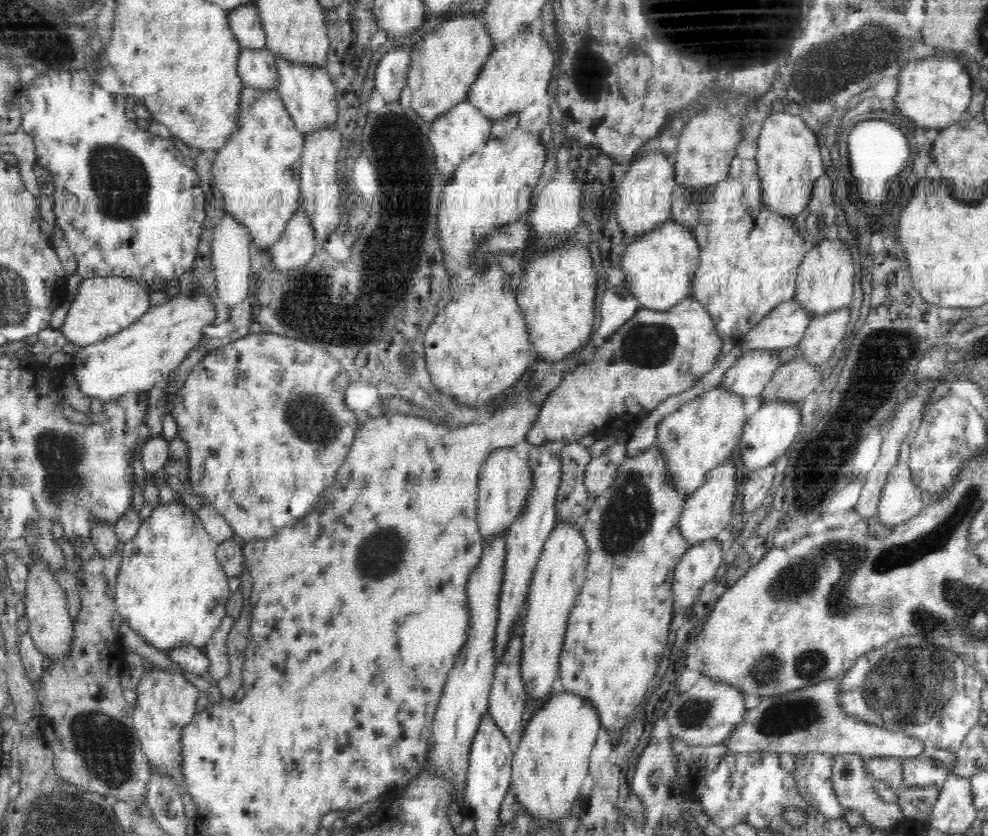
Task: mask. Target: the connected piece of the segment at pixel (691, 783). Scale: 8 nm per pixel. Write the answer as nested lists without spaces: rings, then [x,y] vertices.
[[[668,736],[676,755],[676,767],[678,767],[678,779],[684,790],[686,800],[698,800],[697,788],[699,782],[710,774],[719,760],[730,752],[724,742],[712,746],[688,746],[673,736]]]

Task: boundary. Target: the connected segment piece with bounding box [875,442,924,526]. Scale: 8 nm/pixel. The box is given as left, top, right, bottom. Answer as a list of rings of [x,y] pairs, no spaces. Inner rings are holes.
[[[904,442],[899,452],[898,464],[888,475],[875,514],[879,522],[886,526],[902,524],[920,514],[924,508],[924,492],[914,484],[913,474],[909,468],[908,444],[909,442]]]

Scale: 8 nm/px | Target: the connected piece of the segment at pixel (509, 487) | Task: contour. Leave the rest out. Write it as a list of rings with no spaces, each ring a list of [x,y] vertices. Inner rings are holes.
[[[512,448],[492,451],[479,472],[477,486],[477,525],[485,542],[492,542],[510,528],[510,524],[522,514],[532,490],[532,468]]]

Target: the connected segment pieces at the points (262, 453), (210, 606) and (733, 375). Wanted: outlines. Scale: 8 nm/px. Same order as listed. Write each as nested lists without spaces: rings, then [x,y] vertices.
[[[267,332],[218,347],[190,370],[171,411],[180,439],[188,447],[190,482],[204,504],[212,505],[246,543],[270,538],[306,516],[334,482],[362,422],[344,404],[348,386],[348,372],[328,352]]]
[[[160,504],[141,522],[136,536],[125,541],[122,560],[115,585],[115,607],[118,614],[148,644],[158,650],[196,647],[203,649],[212,634],[222,624],[229,604],[229,576],[223,571],[218,557],[217,544],[206,532],[196,513],[181,504]]]
[[[772,350],[744,351],[725,372],[719,386],[744,399],[758,396],[781,365],[776,353],[777,351]]]

